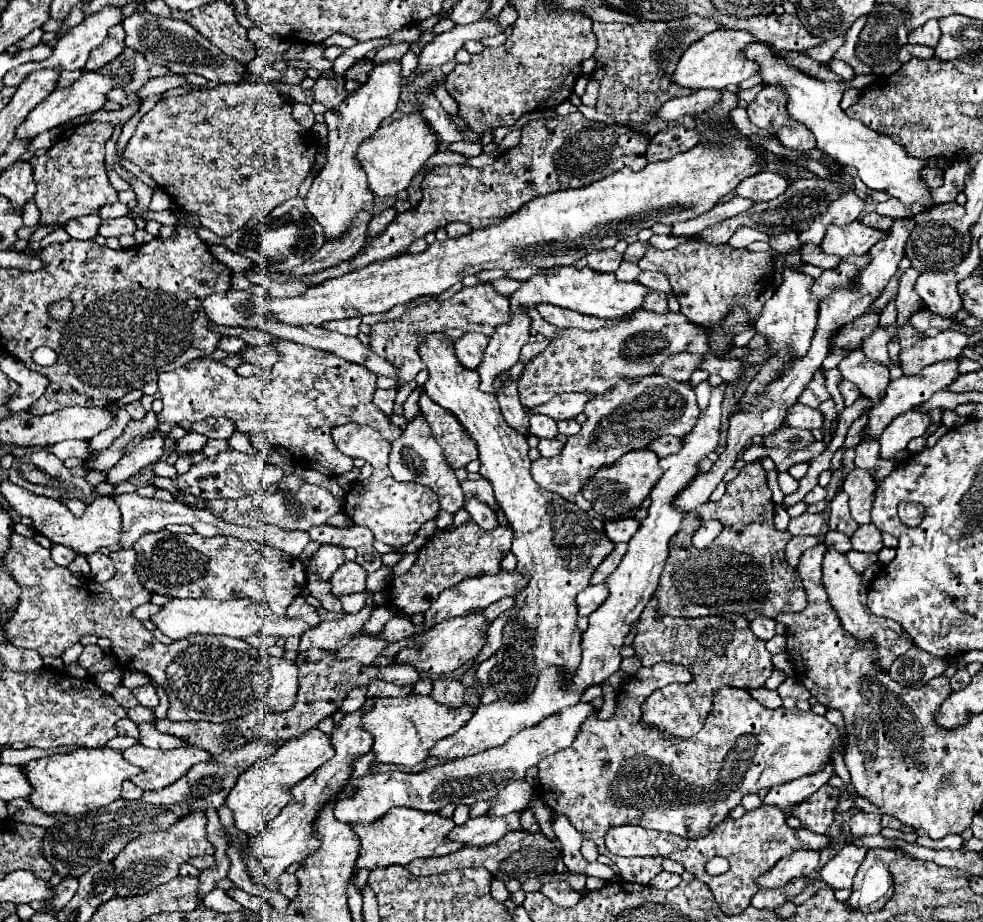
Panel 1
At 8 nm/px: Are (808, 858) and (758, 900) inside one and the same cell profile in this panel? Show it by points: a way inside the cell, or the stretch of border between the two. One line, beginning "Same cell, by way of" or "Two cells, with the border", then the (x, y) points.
Two cells, with the border (761, 888), (775, 889), (778, 887), (783, 887), (784, 885), (786, 885), (786, 883), (789, 883), (792, 879), (795, 879), (796, 877), (811, 877)

